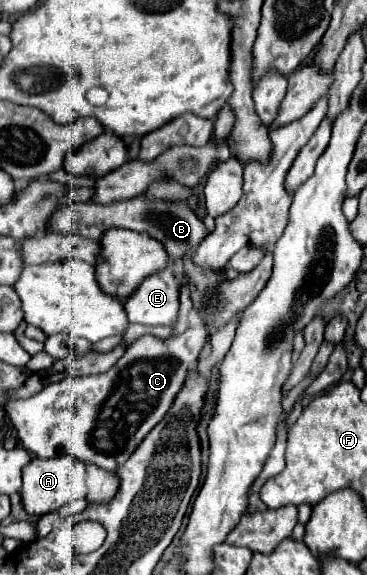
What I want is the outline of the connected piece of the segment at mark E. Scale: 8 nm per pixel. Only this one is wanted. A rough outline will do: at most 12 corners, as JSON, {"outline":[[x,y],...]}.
{"outline":[[170,270],[146,276],[124,300],[130,322],[166,326],[178,316]]}

